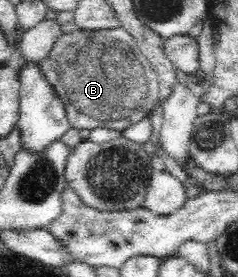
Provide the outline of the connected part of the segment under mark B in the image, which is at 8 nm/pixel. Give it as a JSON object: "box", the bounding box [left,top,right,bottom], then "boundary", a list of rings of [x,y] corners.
{"box":[38,26,160,131],"boundary":[[[123,26],[108,30],[76,30],[61,34],[56,42],[48,56],[38,63],[38,69],[64,106],[73,129],[107,126],[113,131],[122,131],[151,115],[160,94],[158,79],[149,60],[137,50],[133,36]]]}

